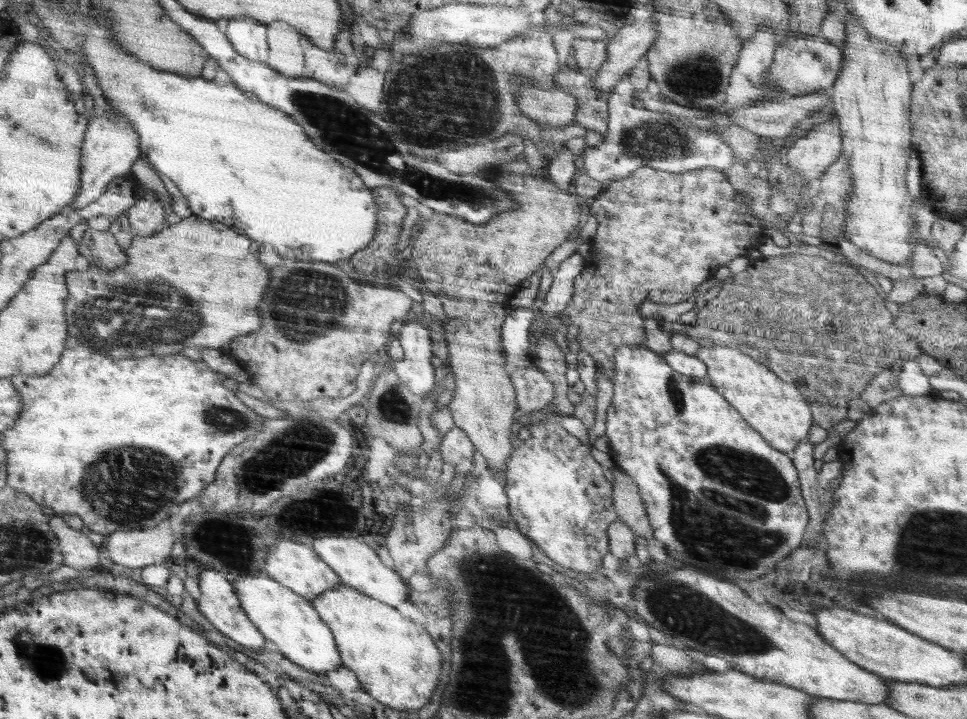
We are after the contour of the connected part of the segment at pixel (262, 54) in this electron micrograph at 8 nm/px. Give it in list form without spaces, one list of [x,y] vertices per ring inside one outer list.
[[[234,18],[229,20],[227,33],[234,47],[249,60],[266,62],[270,54],[268,28],[253,18]]]

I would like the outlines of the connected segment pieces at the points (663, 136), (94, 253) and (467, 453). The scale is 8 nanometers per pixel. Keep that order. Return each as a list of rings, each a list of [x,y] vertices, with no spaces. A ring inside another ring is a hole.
[[[614,90],[608,95],[607,105],[609,106],[610,121],[607,123],[607,134],[604,135],[603,142],[595,147],[588,147],[584,154],[584,170],[590,178],[604,182],[604,180],[615,181],[628,177],[632,171],[640,167],[647,166],[667,173],[683,173],[701,168],[716,168],[716,170],[728,170],[736,160],[734,151],[722,139],[722,136],[714,130],[698,130],[692,128],[686,119],[674,118],[668,113],[656,113],[648,109],[636,108],[633,103],[629,104],[629,99],[623,97]]]
[[[89,228],[79,244],[80,252],[91,264],[91,267],[116,270],[130,263],[127,250],[118,244],[116,236],[109,230]]]
[[[455,426],[449,430],[439,444],[442,463],[454,466],[456,469],[464,461],[473,460],[475,445],[467,431]]]

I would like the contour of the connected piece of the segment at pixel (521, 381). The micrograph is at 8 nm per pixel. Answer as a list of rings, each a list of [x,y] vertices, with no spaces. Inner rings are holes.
[[[518,368],[512,372],[516,382],[516,394],[522,413],[540,411],[554,402],[554,384],[542,371],[534,368]]]

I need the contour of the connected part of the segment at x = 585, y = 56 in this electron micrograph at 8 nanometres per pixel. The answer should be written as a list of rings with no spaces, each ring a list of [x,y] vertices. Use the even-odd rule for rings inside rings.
[[[574,39],[572,42],[573,55],[582,72],[596,76],[598,70],[608,61],[608,41]]]

